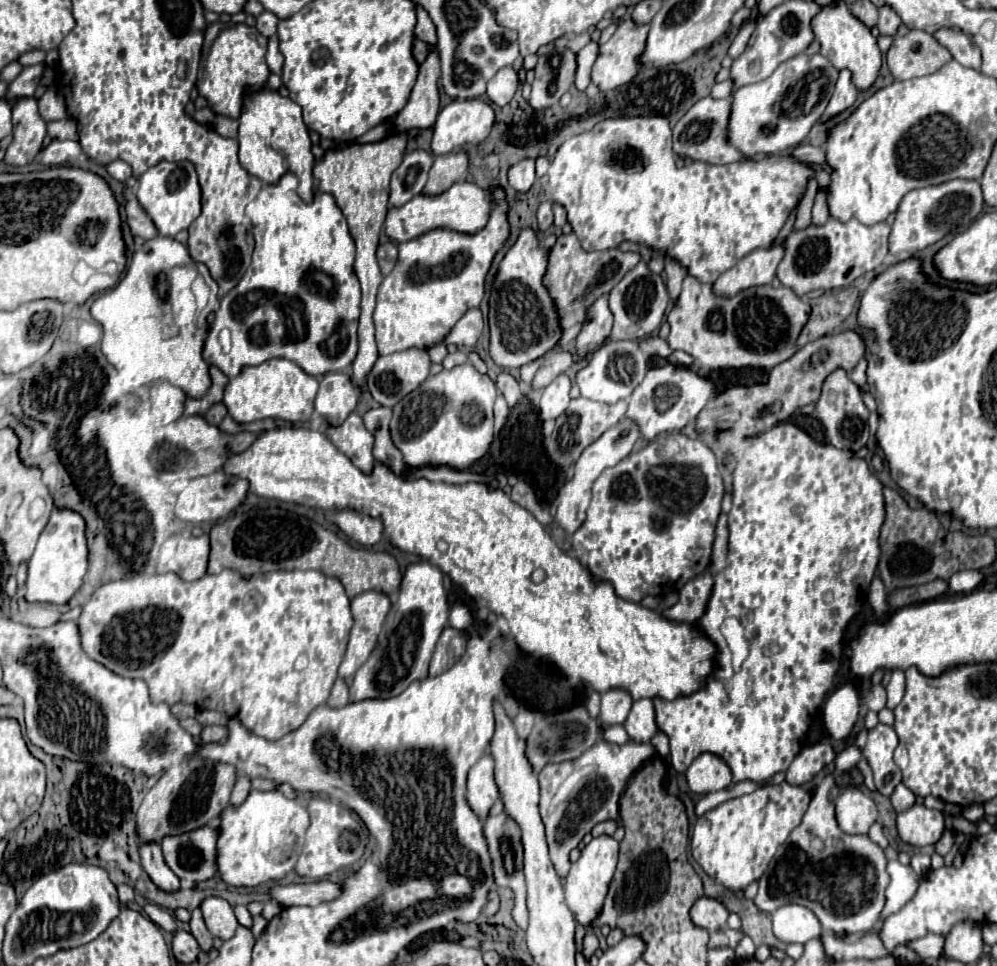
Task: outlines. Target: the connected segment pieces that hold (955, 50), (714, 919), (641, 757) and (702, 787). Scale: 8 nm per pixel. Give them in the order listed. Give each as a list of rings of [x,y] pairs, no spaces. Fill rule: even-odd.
[[[936,30],[934,38],[946,46],[950,50],[950,54],[968,68],[976,68],[978,70],[978,62],[980,62],[980,50],[978,46],[972,42],[972,38],[968,38],[966,34],[960,34],[958,30]]]
[[[702,896],[690,910],[692,922],[700,928],[706,928],[708,932],[716,932],[720,928],[726,926],[726,920],[730,916],[730,912],[714,898],[706,898]]]
[[[600,740],[580,758],[560,764],[548,764],[546,770],[552,770],[552,778],[548,778],[548,790],[542,790],[540,798],[540,814],[546,826],[546,840],[550,848],[552,864],[558,876],[566,876],[570,870],[568,854],[574,850],[586,832],[592,830],[594,824],[602,820],[618,818],[618,800],[622,790],[626,788],[630,776],[652,756],[656,754],[652,744],[642,744],[628,740],[626,744],[610,744]],[[556,786],[556,788],[554,788]],[[560,800],[560,802],[554,802]]]
[[[708,752],[704,756],[698,756],[690,764],[690,768],[686,770],[686,778],[694,794],[718,792],[732,784],[732,772],[728,764],[722,758]]]

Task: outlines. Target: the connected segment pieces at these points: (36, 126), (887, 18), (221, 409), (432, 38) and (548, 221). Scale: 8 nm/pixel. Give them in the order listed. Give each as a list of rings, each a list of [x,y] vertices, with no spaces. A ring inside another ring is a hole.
[[[18,98],[14,100],[12,112],[14,124],[14,140],[8,146],[6,162],[24,166],[32,162],[32,158],[42,148],[42,140],[46,136],[46,122],[38,114],[36,98]]]
[[[884,4],[880,8],[880,20],[878,20],[880,34],[892,34],[894,36],[896,30],[898,30],[898,26],[900,26],[900,16],[892,10],[892,6]]]
[[[220,402],[214,404],[214,406],[210,406],[210,410],[204,414],[206,422],[208,422],[208,424],[214,424],[214,426],[218,426],[224,416],[226,416],[226,406],[220,404]]]
[[[416,4],[416,28],[414,28],[416,36],[428,44],[436,44],[436,28],[432,26],[432,20],[428,18],[428,14],[424,14],[424,10],[420,10],[420,4]]]
[[[542,202],[538,208],[538,228],[542,232],[546,232],[552,226],[552,204],[550,202]]]

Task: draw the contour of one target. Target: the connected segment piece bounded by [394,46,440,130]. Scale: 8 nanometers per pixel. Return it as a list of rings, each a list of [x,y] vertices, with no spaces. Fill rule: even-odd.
[[[428,46],[428,58],[420,64],[420,72],[412,88],[412,96],[394,120],[398,130],[430,128],[434,124],[440,104],[438,78],[440,78],[440,56],[436,46]]]

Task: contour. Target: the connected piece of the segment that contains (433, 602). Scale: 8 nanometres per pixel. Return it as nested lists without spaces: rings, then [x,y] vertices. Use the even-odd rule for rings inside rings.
[[[424,560],[408,564],[402,576],[398,598],[386,616],[378,644],[350,684],[350,702],[362,698],[392,698],[406,690],[410,682],[426,678],[430,656],[440,632],[448,622],[448,610],[442,572]]]

